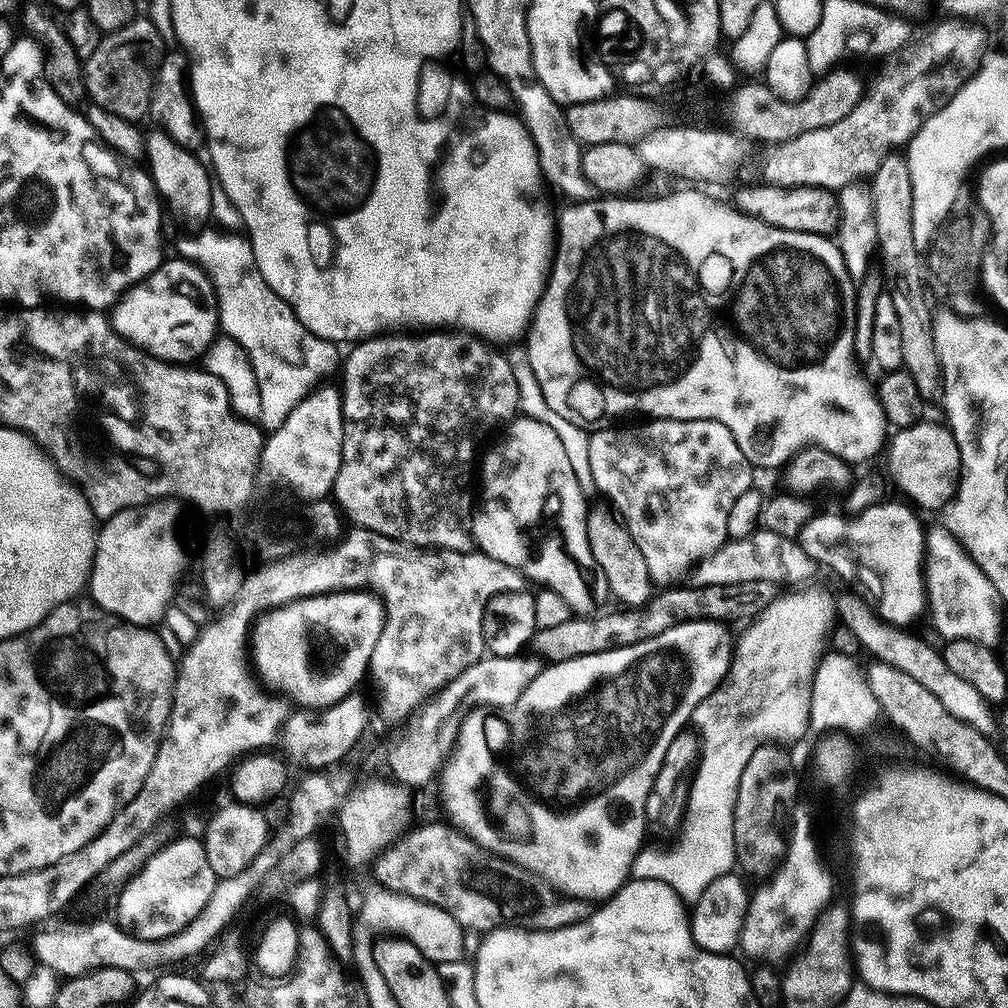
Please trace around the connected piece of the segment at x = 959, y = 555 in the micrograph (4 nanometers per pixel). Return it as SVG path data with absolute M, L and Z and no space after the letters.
M956 550L953 556L925 555L922 560L926 608L932 611L932 624L944 635L945 641L973 640L979 644L995 645L1000 636L1001 601L994 586L971 556Z

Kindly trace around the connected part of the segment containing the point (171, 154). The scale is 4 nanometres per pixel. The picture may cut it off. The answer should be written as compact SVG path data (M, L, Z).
M149 131L146 136L146 161L148 160L148 168L152 171L152 180L156 183L157 190L160 191L161 198L159 197L159 199L162 201L163 207L167 211L169 208L178 219L185 220L188 224L207 225L204 223L209 223L212 214L210 182L213 177L210 175L209 169L206 164L206 169L204 169L204 164L196 157L195 151L174 142L167 132L155 131L152 133Z

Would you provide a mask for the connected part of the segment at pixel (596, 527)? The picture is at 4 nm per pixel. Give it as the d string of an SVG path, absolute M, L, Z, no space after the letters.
M592 504L588 509L586 522L586 538L590 542L590 550L594 554L594 562L600 567L599 575L608 583L609 593L620 596L636 596L635 603L643 606L652 599L654 585L646 558L642 558L642 550L638 550L638 542L630 534L630 530L620 519L615 507L608 504Z

